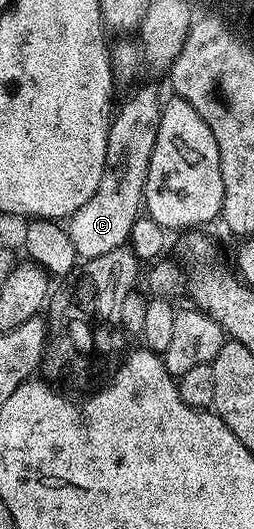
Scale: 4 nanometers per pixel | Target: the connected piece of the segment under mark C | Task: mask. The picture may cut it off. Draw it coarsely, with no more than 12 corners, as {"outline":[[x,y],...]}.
{"outline":[[152,87],[111,117],[104,176],[68,220],[79,259],[129,243],[161,115]]}

